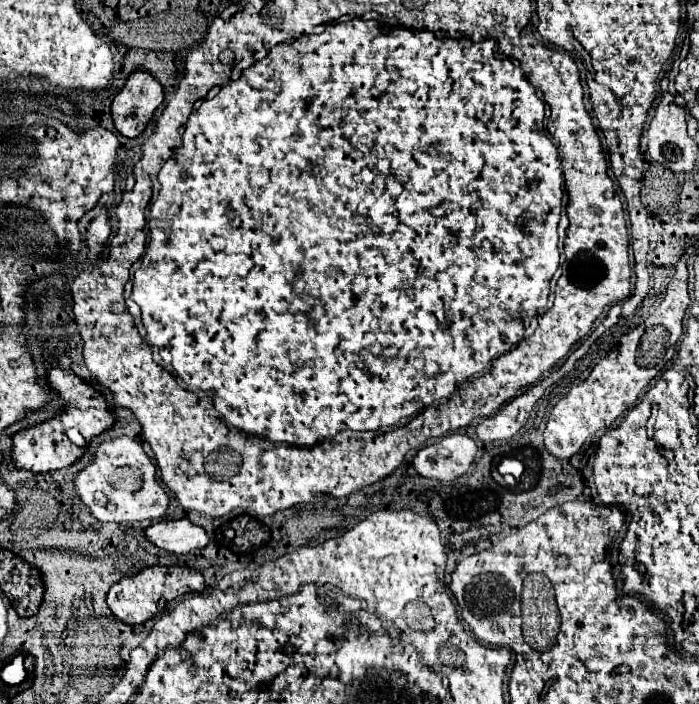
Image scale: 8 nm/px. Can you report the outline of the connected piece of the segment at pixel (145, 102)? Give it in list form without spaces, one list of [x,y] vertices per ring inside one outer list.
[[[134,72],[124,90],[114,96],[112,118],[116,130],[126,138],[140,136],[154,116],[154,110],[164,102],[164,90],[148,72]]]

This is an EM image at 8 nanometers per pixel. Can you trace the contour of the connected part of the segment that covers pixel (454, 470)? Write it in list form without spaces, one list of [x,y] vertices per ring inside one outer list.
[[[450,434],[440,442],[424,446],[414,456],[414,468],[424,478],[450,482],[468,472],[476,458],[478,446],[466,434]]]

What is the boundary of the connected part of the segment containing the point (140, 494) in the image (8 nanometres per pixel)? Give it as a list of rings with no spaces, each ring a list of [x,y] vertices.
[[[128,436],[108,440],[98,448],[94,462],[76,476],[76,490],[100,522],[156,520],[170,504],[168,494],[156,482],[154,464],[146,456],[140,442]]]

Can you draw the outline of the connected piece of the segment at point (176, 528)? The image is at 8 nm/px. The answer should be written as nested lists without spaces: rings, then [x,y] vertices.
[[[188,518],[158,522],[146,530],[146,538],[158,548],[174,554],[188,554],[208,544],[208,534],[204,528],[192,524]]]

